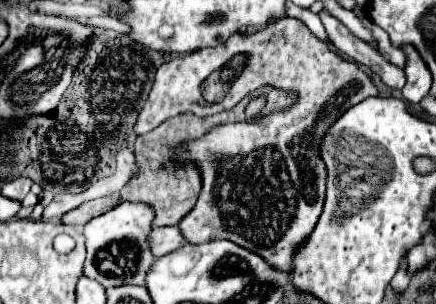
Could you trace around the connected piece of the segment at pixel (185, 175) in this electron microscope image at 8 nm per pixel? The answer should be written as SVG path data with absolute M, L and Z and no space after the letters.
M244 98L242 102L238 102L234 108L230 110L224 110L212 118L206 118L206 120L198 120L196 116L176 116L176 118L170 118L166 120L162 126L158 126L156 130L144 134L144 136L138 136L136 138L136 144L134 144L134 152L136 152L136 160L140 164L140 174L130 180L122 190L120 190L120 196L116 202L107 204L105 197L102 197L98 201L88 201L82 204L78 210L70 212L64 222L68 224L80 224L84 226L88 220L108 212L110 208L118 206L120 202L142 202L142 204L148 204L152 210L154 210L154 226L176 226L194 206L196 202L196 196L200 194L200 176L198 176L198 168L194 168L194 164L184 164L184 166L176 166L172 160L170 160L170 148L176 146L178 142L182 140L192 140L196 136L202 136L204 132L210 130L210 126L216 126L216 124L226 124L226 122L244 122L246 120L246 104L250 102L252 98Z

